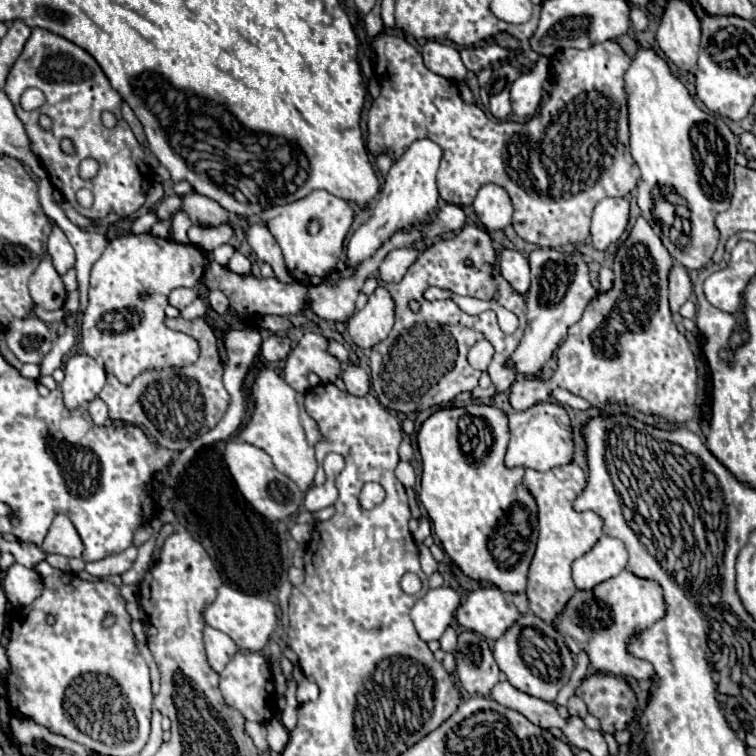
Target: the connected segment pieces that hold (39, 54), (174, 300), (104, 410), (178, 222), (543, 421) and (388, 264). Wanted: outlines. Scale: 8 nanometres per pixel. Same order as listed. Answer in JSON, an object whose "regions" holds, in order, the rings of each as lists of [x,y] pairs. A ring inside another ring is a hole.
{"regions":[[[[34,29],[28,45],[24,45],[22,55],[14,63],[4,93],[12,101],[16,115],[22,119],[26,133],[32,141],[32,151],[42,159],[52,185],[66,197],[66,201],[84,217],[104,219],[108,213],[128,215],[142,207],[146,193],[150,189],[150,171],[144,163],[144,151],[136,141],[132,129],[124,119],[120,119],[120,105],[122,97],[118,91],[112,89],[108,77],[96,63],[96,59],[86,53],[82,47],[74,45],[72,41],[50,33],[46,29]],[[28,87],[38,87],[46,95],[46,103],[40,109],[24,111],[20,107],[20,95]],[[102,111],[112,111],[118,117],[118,125],[114,129],[106,129],[100,121]],[[46,113],[52,117],[54,127],[50,131],[40,129],[38,115]],[[62,137],[70,137],[76,147],[76,155],[66,155],[60,149]],[[82,159],[96,159],[100,169],[94,179],[82,179],[78,175],[78,167]],[[78,189],[90,189],[94,193],[94,205],[84,209],[76,201]]],[[[178,287],[170,293],[170,305],[174,305],[178,311],[182,311],[186,305],[190,305],[194,299],[198,297],[196,289],[188,289],[188,287]]],[[[96,397],[96,399],[90,401],[88,413],[90,413],[90,417],[92,417],[92,421],[96,425],[106,425],[106,421],[108,421],[108,407],[104,405],[104,401],[100,397]]],[[[176,213],[174,215],[174,221],[172,221],[172,227],[174,227],[174,241],[178,243],[190,243],[188,237],[186,237],[186,231],[188,227],[192,225],[192,221],[188,221],[188,217],[184,217],[184,213]]],[[[536,403],[526,411],[508,415],[510,443],[506,453],[508,467],[532,467],[536,471],[550,471],[560,465],[572,463],[574,457],[574,431],[568,411],[558,403]]],[[[414,247],[392,249],[380,263],[380,279],[384,283],[396,283],[404,277],[408,267],[416,261],[418,251]]]]}

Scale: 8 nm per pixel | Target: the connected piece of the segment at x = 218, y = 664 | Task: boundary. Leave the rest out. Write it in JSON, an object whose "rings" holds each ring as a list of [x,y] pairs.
{"rings":[[[214,627],[204,629],[204,643],[206,643],[208,663],[216,673],[220,673],[224,669],[224,665],[228,665],[228,661],[238,651],[236,643],[226,633],[222,633]]]}

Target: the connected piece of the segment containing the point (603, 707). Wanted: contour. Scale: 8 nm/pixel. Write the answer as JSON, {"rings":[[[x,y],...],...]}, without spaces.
{"rings":[[[606,673],[584,677],[574,695],[580,697],[588,711],[600,721],[602,733],[626,729],[638,711],[638,697],[632,687],[624,679]]]}

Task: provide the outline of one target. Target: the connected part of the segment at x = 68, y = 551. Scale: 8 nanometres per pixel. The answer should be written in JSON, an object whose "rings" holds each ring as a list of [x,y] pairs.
{"rings":[[[58,515],[52,521],[48,535],[42,543],[42,549],[46,553],[58,553],[64,557],[80,557],[82,555],[84,543],[82,543],[76,527],[68,519],[68,515]]]}

